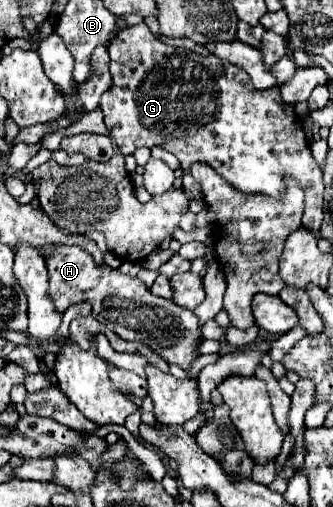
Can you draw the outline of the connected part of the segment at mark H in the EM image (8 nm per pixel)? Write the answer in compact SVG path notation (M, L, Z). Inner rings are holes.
M51 246L45 262L49 270L49 294L53 296L59 312L65 312L71 304L89 300L93 306L93 316L123 340L143 342L159 352L163 360L179 364L183 370L187 370L197 358L195 348L199 344L199 318L191 310L181 308L171 300L153 296L151 290L147 290L137 278L123 276L109 266L97 266L93 258L77 246Z

